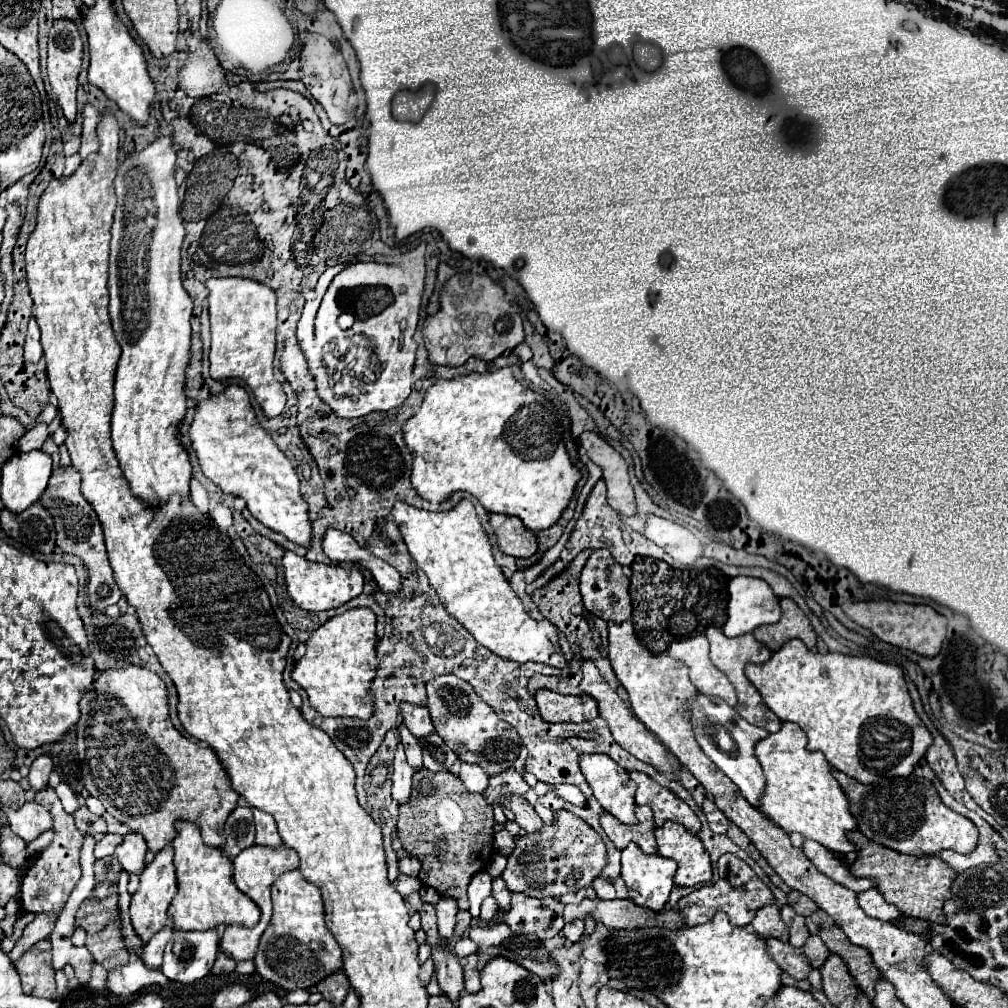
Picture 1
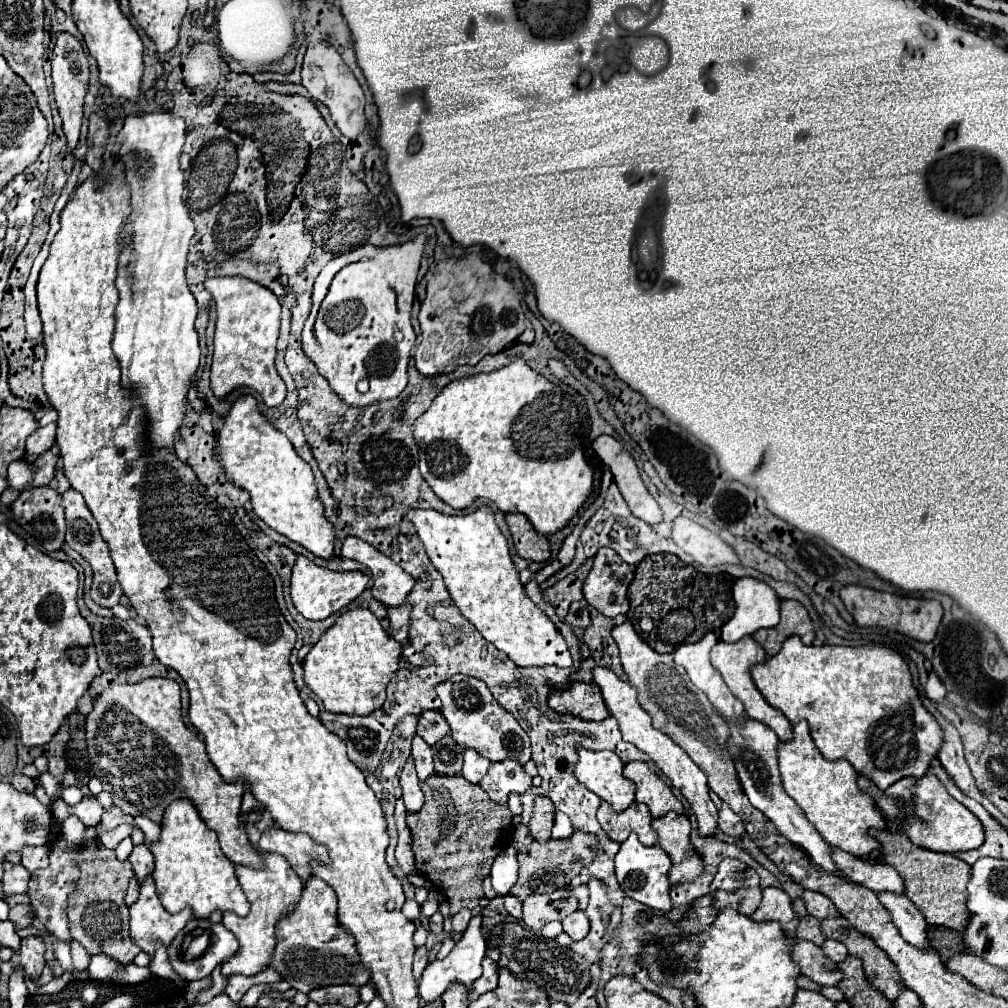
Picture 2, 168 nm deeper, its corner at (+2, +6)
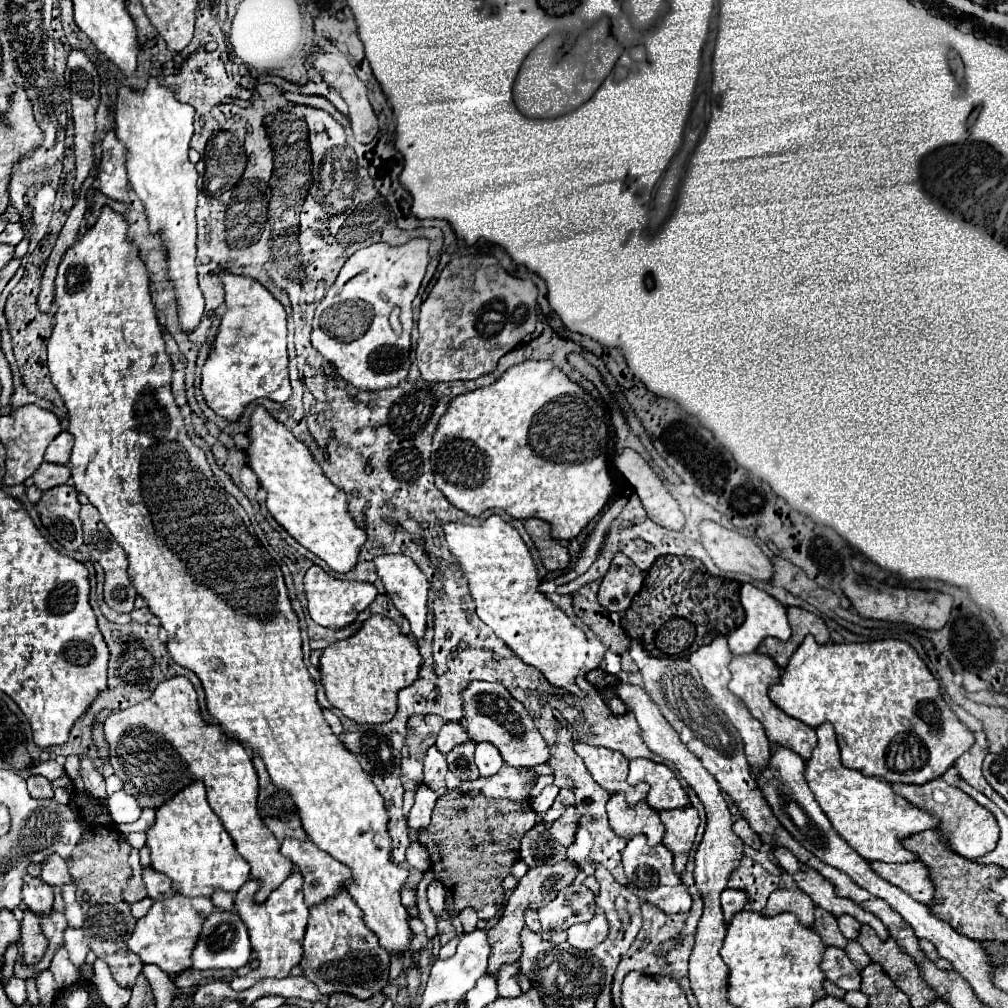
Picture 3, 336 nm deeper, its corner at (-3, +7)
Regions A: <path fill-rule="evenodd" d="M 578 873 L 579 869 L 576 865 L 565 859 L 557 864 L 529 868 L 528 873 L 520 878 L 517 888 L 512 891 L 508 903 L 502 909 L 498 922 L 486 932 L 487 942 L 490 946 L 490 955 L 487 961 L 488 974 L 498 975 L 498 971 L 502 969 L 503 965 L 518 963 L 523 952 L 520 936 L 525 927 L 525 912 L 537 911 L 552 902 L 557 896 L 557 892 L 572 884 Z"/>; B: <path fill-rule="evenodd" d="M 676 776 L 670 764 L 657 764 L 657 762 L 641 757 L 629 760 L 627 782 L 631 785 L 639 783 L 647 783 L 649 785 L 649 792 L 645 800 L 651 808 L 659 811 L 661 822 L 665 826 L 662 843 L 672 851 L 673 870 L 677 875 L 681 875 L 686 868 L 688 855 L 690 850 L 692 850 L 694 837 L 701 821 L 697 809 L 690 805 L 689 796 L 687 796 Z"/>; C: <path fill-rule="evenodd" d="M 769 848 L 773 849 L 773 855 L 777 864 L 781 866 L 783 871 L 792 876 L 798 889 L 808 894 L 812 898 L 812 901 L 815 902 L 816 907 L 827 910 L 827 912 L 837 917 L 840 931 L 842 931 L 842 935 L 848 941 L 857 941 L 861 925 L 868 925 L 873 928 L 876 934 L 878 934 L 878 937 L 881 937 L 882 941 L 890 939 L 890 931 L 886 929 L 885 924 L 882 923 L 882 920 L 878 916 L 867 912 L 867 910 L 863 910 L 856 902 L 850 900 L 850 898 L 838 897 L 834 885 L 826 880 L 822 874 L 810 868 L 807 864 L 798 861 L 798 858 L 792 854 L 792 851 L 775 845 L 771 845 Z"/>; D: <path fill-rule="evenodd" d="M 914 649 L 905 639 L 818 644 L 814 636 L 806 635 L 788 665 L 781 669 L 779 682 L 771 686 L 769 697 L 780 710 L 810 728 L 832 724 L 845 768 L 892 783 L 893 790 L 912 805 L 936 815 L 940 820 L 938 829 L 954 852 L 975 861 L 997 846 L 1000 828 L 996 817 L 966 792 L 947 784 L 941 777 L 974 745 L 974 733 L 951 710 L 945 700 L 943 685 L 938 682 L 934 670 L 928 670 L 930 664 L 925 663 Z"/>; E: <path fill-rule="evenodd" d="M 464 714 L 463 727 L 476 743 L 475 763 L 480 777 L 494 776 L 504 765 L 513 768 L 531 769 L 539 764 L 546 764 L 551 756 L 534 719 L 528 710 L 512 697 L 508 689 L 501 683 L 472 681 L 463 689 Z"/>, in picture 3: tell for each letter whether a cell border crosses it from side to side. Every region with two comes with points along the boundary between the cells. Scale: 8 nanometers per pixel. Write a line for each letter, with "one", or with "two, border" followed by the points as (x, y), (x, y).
A: one
B: two, border (689, 805), (673, 808), (658, 810)
C: two, border (837, 917), (840, 914), (848, 913), (860, 925)
D: two, border (940, 777), (935, 777), (920, 784), (895, 783), (893, 785)
E: two, border (476, 743), (479, 741), (490, 742), (497, 749), (506, 764)

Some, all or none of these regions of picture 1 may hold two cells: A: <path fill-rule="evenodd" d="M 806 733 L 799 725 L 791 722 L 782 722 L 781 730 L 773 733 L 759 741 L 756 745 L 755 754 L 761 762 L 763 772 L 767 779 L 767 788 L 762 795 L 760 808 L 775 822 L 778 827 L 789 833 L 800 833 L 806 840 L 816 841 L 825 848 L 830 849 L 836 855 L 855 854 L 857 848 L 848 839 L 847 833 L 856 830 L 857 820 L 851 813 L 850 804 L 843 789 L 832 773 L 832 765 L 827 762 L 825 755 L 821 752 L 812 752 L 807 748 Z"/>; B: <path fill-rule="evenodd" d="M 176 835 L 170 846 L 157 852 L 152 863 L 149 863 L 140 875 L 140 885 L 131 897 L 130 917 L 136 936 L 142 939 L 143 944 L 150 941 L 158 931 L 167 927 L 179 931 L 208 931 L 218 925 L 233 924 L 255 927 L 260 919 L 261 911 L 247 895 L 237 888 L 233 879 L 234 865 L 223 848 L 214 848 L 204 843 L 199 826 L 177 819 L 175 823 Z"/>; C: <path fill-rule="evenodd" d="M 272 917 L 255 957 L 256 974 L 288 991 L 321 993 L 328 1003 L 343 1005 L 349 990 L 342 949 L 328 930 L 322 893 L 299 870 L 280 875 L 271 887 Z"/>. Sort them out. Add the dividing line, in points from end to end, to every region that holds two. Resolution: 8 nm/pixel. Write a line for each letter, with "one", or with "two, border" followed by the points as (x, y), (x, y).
A: one
B: two, border (171, 845), (176, 891), (168, 904), (167, 914), (172, 919), (174, 927)
C: two, border (343, 970), (327, 976), (309, 990)

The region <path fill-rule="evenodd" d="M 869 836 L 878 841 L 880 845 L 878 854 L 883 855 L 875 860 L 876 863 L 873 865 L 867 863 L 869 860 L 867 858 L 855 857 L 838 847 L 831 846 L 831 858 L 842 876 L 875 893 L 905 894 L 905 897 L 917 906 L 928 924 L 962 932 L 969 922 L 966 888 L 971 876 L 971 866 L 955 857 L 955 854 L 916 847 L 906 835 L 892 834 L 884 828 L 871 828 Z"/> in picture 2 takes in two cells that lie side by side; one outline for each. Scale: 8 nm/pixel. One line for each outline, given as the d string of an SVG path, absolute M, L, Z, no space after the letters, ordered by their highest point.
M871 828L869 836L880 845L878 854L881 853L883 857L879 857L878 861L894 866L904 881L905 897L917 906L927 923L962 932L969 922L966 888L971 876L971 866L955 857L955 854L916 847L906 835L892 834L884 828Z
M831 846L831 858L842 876L852 883L863 885L875 893L904 894L904 881L894 866L878 860L871 865L867 863L869 859L855 857L833 846Z

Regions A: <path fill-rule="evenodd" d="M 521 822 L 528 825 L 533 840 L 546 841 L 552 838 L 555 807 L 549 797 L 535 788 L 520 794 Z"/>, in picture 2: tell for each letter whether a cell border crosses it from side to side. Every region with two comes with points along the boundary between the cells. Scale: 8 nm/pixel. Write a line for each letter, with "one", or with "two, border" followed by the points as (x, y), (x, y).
A: two, border (539, 792), (533, 798), (532, 812), (528, 824)

